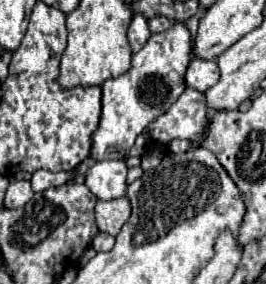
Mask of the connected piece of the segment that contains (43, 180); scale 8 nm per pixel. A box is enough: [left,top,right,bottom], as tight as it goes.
[32,171,72,191]

